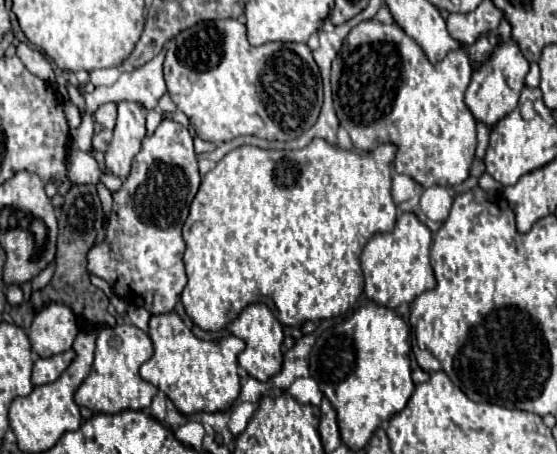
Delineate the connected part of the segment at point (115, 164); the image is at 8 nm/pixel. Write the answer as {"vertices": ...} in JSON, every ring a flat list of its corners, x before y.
{"vertices":[[121,102,119,116,113,132,113,140,105,152,107,170,115,176,127,176,131,170,131,162,141,150,141,142,145,138,145,114,135,102]]}

